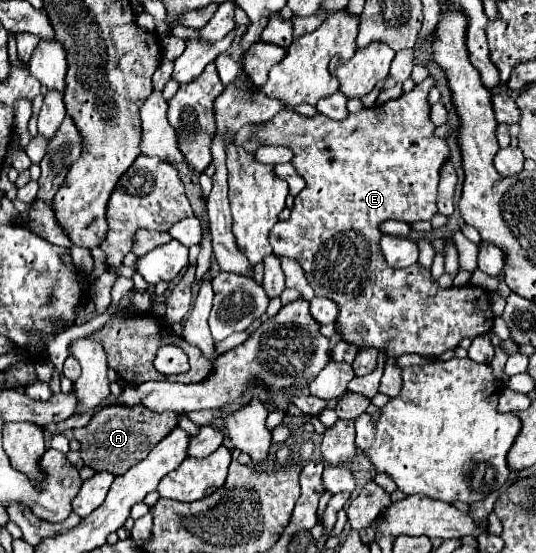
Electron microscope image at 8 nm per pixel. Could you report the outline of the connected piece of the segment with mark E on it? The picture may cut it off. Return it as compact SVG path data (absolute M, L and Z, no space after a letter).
M427 78L425 82L421 82L417 88L413 88L409 94L403 94L401 98L397 100L391 100L383 106L373 106L373 108L367 108L367 110L361 110L357 114L349 114L347 118L343 120L331 120L331 118L325 118L321 114L315 114L311 118L307 116L301 116L297 112L291 112L291 110L281 110L279 114L275 114L269 122L265 122L257 134L253 134L253 138L265 142L265 144L281 144L281 146L287 146L295 152L295 158L293 158L293 164L295 164L295 170L305 178L307 186L303 188L303 194L297 194L295 196L295 208L291 210L291 218L287 222L277 222L271 232L269 232L269 242L273 246L273 252L279 254L279 256L287 256L287 258L293 258L301 264L303 272L305 272L305 278L309 282L309 286L313 288L315 296L325 296L329 300L333 300L339 308L339 316L335 320L335 330L337 334L341 336L341 340L345 340L347 344L353 344L357 346L359 350L369 350L369 348L377 348L379 352L385 350L385 356L387 358L399 358L403 354L443 354L445 350L455 350L459 346L459 342L463 338L477 338L477 336L483 336L491 330L493 326L493 312L491 312L491 298L489 298L489 292L479 288L479 286L473 286L473 284L467 284L467 286L461 286L461 288L439 288L439 284L433 280L431 272L427 268L423 268L421 264L413 264L409 268L403 268L403 270L393 270L385 264L383 256L381 256L381 248L377 244L377 238L381 236L379 232L379 224L383 220L389 220L389 218L397 218L397 220L405 220L405 222L413 222L413 220L431 220L437 210L435 210L435 196L437 196L437 184L439 184L439 170L441 166L445 164L445 160L449 158L449 148L447 148L447 142L443 138L435 138L433 136L433 130L435 126L431 124L429 120L429 104L427 104L427 94L429 94L429 88L433 86L433 78Z

